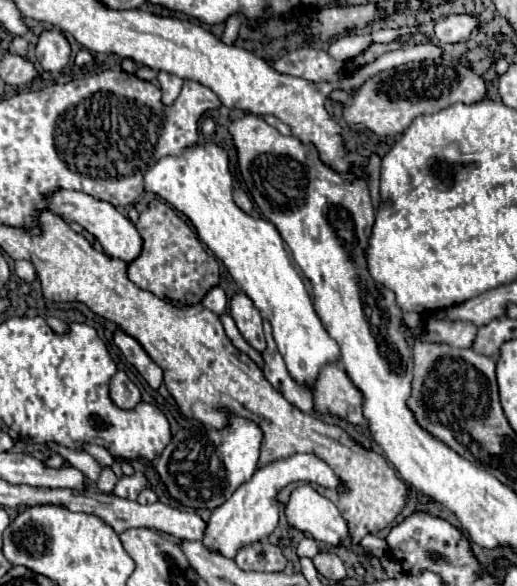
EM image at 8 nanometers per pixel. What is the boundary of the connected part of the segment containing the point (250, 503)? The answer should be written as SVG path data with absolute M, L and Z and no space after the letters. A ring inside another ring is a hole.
M296 453L290 455L286 459L276 459L264 467L260 467L252 479L248 479L246 483L242 483L234 495L222 503L220 507L216 507L208 521L208 529L206 529L206 539L204 545L210 547L212 551L222 553L224 557L234 557L236 551L248 543L256 543L266 539L278 525L278 493L296 481L304 481L304 483L318 483L326 489L334 489L338 493L348 493L350 489L346 487L346 483L332 471L332 467L322 461L318 455L314 453Z

